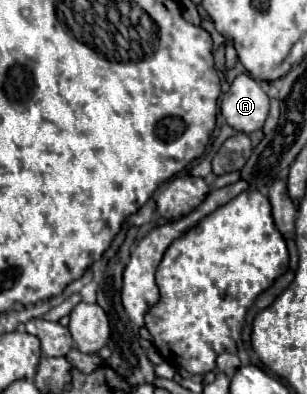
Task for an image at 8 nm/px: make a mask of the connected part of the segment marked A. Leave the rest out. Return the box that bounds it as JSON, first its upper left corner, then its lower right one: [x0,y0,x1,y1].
[220,74,270,134]

